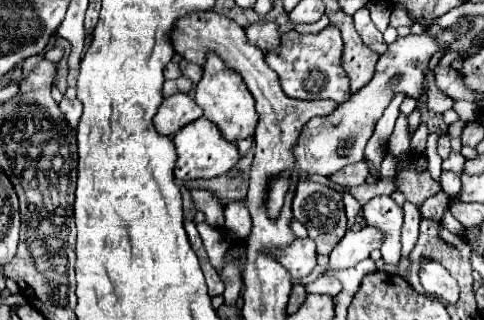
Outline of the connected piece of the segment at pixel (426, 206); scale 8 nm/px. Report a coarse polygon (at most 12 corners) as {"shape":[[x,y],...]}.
{"shape":[[449,197],[428,198],[420,209],[425,218],[440,222]]}

